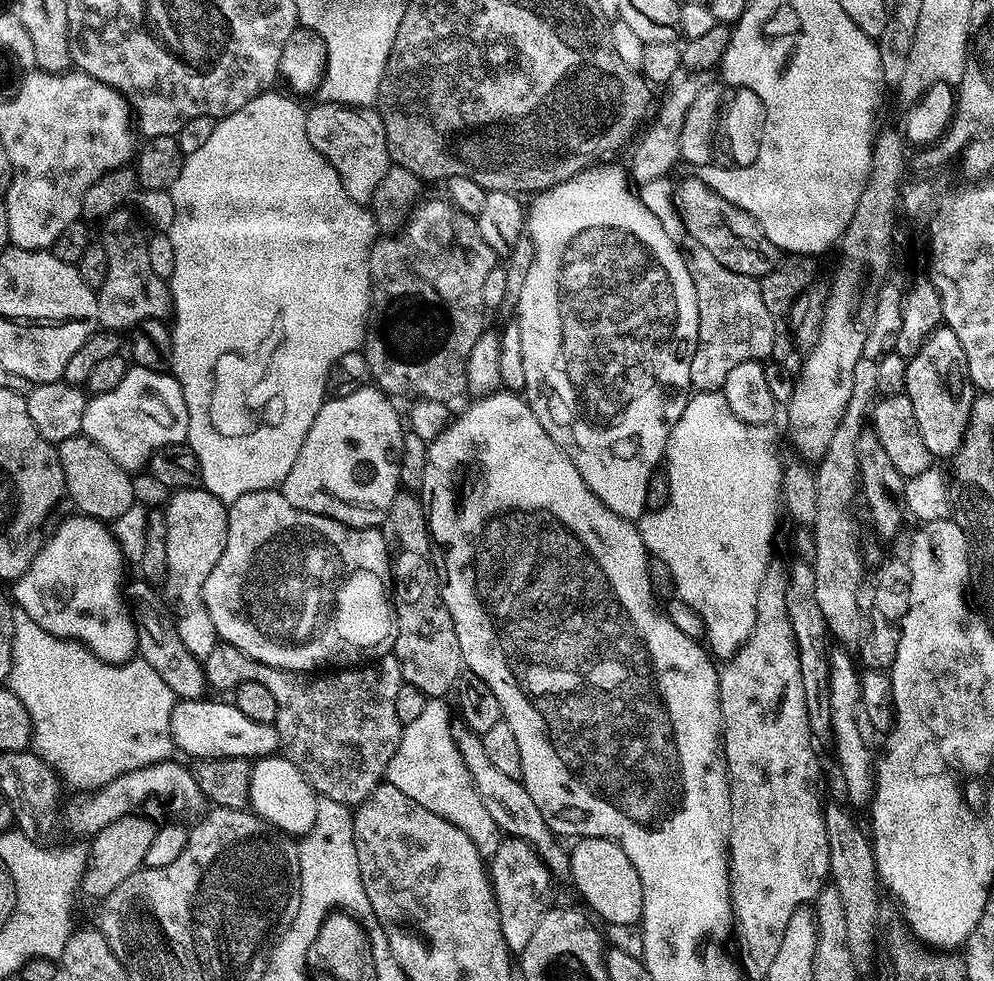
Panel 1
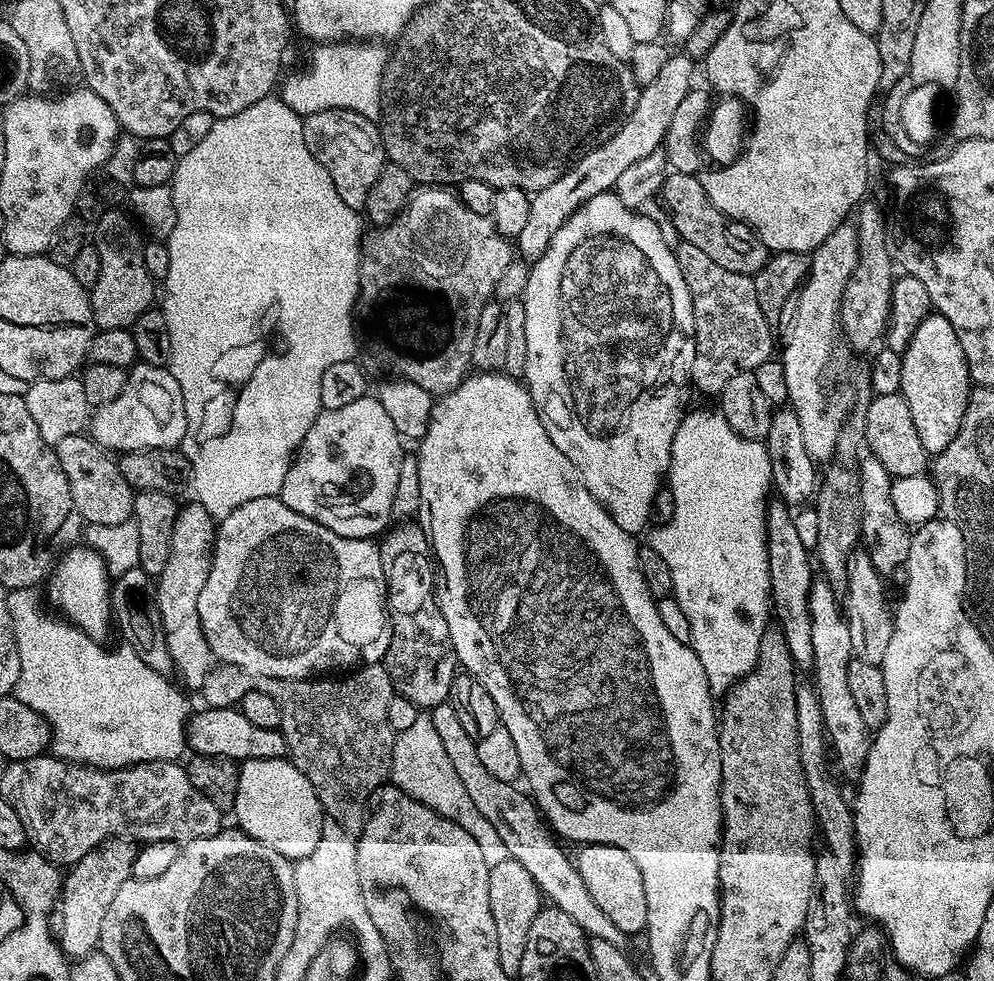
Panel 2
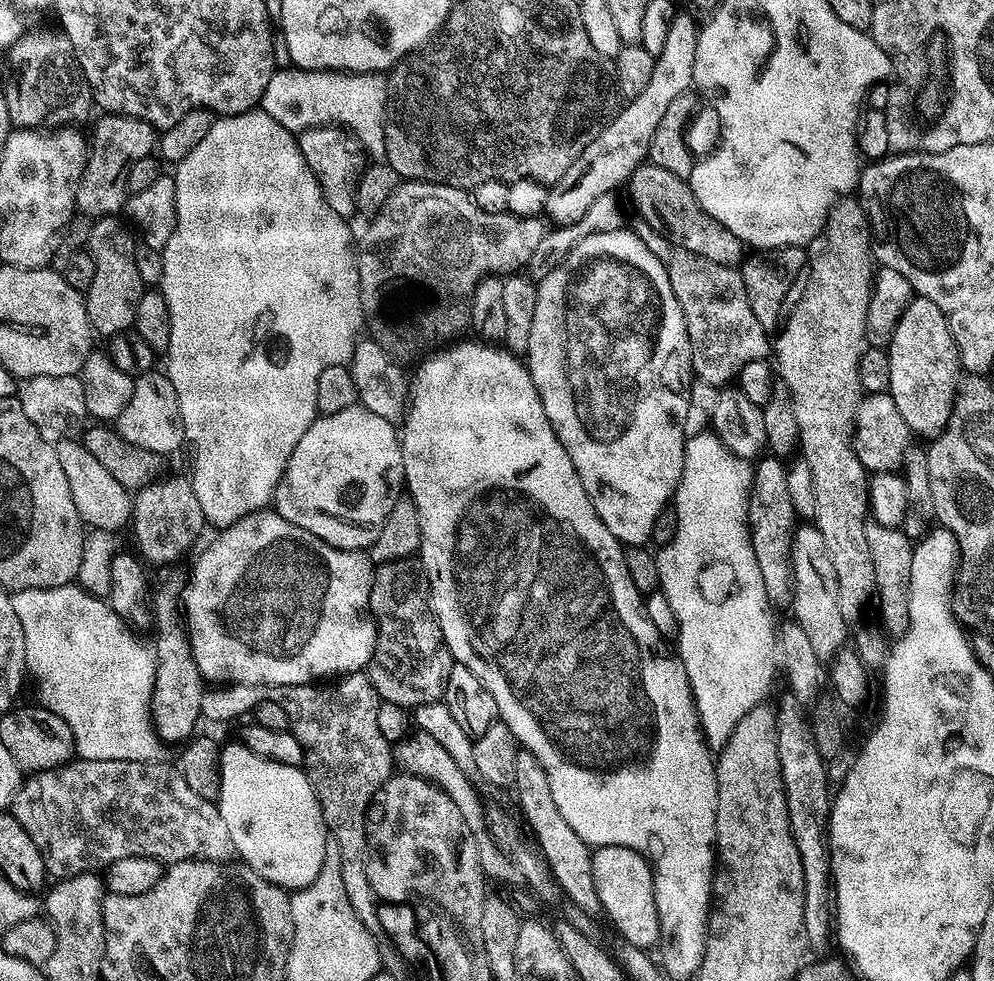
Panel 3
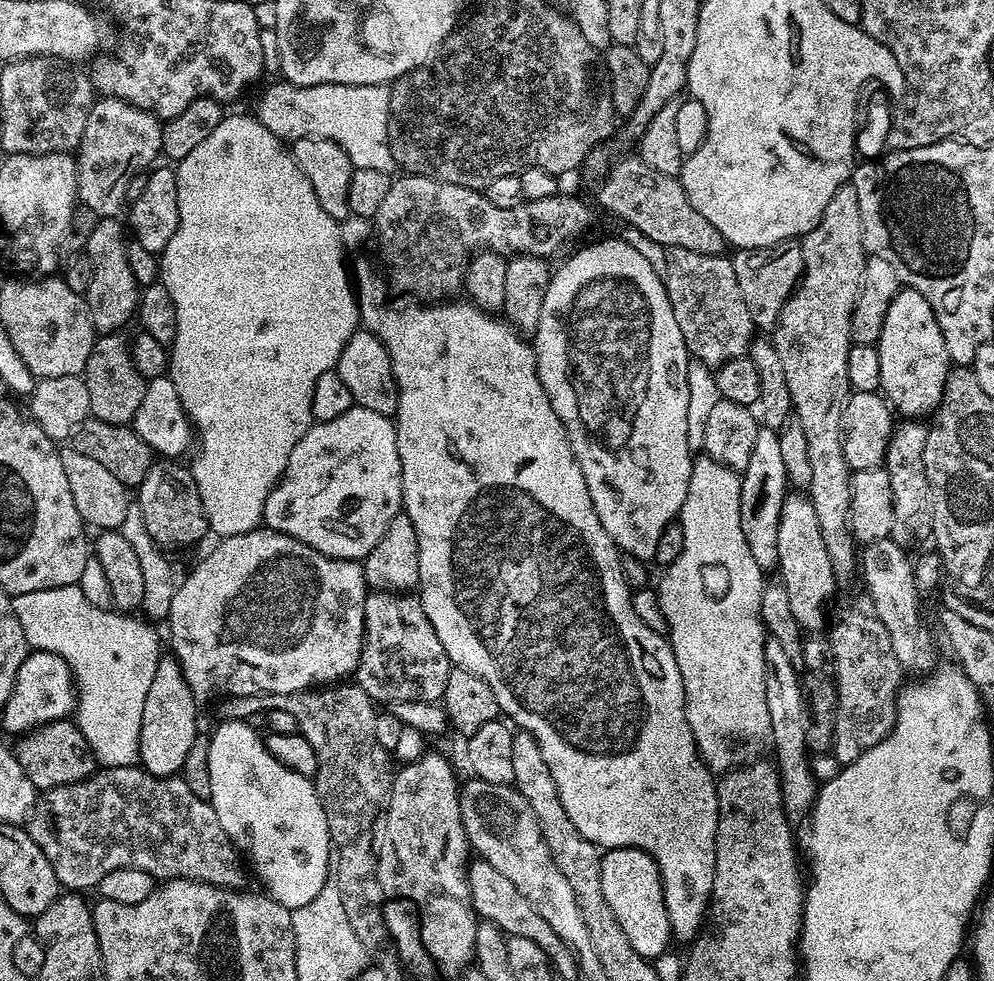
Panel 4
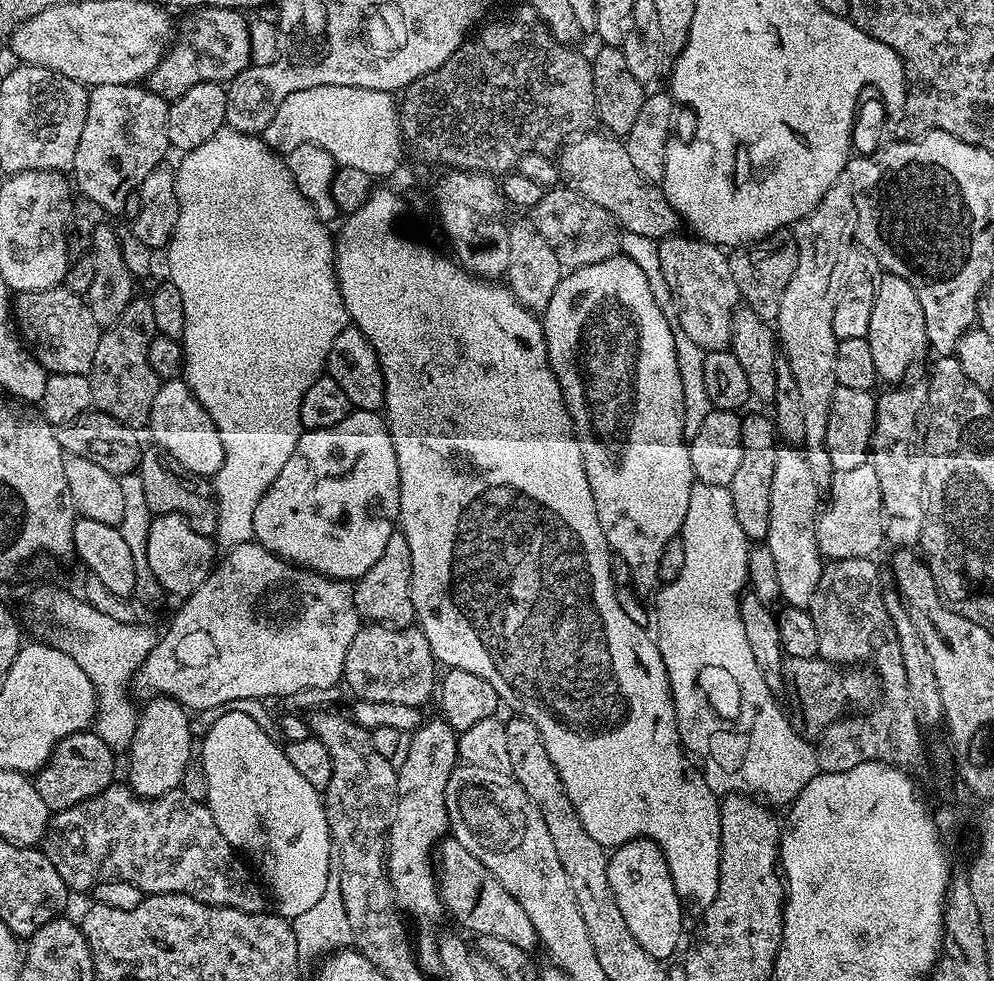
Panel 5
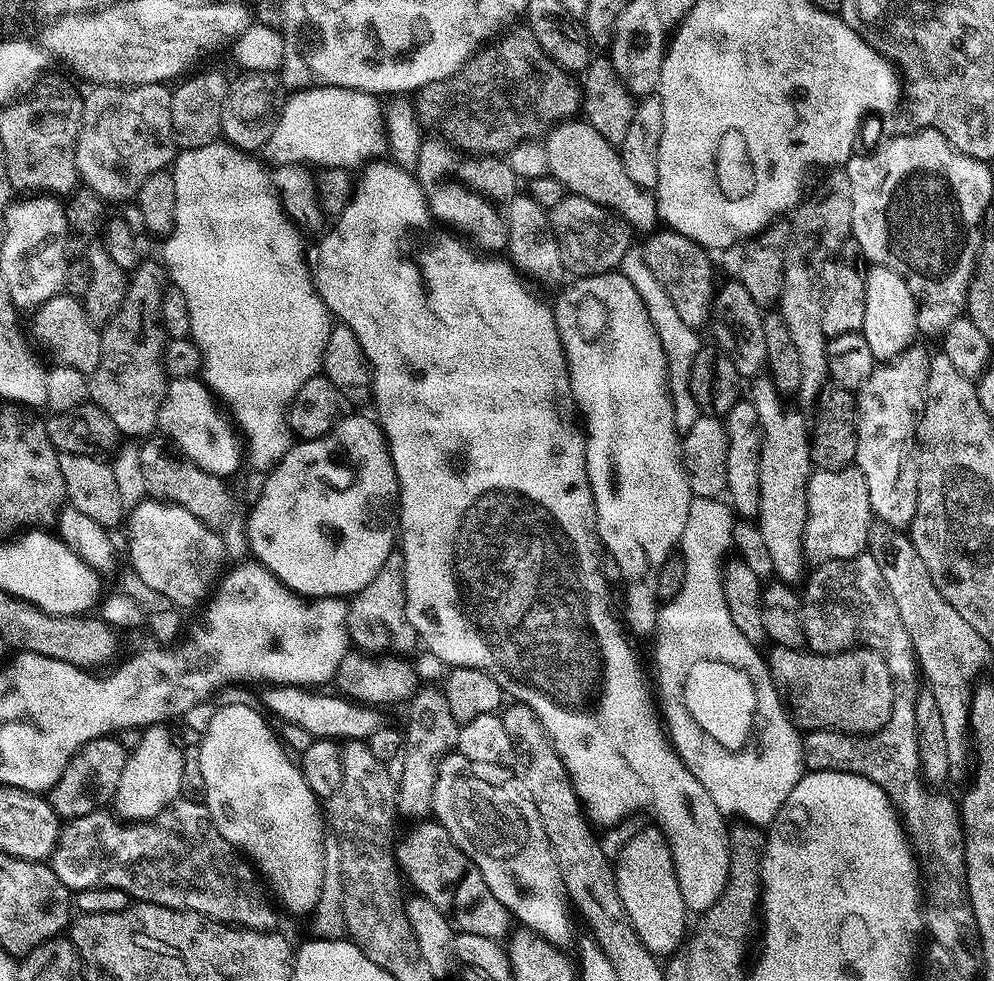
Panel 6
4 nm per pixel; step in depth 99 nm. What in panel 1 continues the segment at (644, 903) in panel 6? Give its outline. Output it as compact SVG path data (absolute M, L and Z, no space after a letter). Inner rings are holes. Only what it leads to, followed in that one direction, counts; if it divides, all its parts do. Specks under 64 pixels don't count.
M585 836L577 839L570 848L568 870L576 892L585 900L587 911L593 917L601 916L608 924L639 925L644 905L642 878L634 870L634 862L626 858L620 844L606 838Z

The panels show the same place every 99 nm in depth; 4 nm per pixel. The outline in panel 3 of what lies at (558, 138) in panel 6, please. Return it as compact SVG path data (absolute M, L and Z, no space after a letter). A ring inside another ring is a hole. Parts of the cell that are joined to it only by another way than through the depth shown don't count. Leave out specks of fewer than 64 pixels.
M645 162L634 170L628 184L632 190L632 200L648 216L657 216L664 223L663 231L676 248L690 250L690 254L698 254L702 258L710 258L710 262L739 265L746 256L746 245L722 222L710 218L702 206L698 206L698 198L694 198L692 187L687 180L678 178L678 174L670 174L670 170L662 170L662 166Z

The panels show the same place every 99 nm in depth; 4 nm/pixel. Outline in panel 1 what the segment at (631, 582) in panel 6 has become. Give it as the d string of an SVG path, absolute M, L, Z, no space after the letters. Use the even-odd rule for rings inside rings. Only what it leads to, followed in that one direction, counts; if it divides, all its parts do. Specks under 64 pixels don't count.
M601 163L599 166L585 168L583 172L579 172L577 176L571 176L569 180L563 180L562 183L556 184L553 188L545 188L543 191L535 193L531 197L532 205L528 204L526 208L526 236L532 241L532 265L526 274L526 282L520 291L520 297L516 299L514 305L514 322L518 326L518 334L522 334L522 363L526 369L526 386L523 390L523 397L528 401L530 410L534 410L534 418L538 418L538 422L542 422L542 430L546 430L546 434L550 434L550 438L554 438L554 442L563 452L570 458L570 462L574 462L574 466L578 470L578 474L582 474L582 482L586 482L586 486L590 486L590 490L600 499L603 504L610 506L610 510L614 510L614 514L618 514L622 518L633 522L639 521L640 517L646 511L646 490L653 472L661 467L664 460L664 451L668 445L670 438L670 430L674 430L674 422L678 422L678 418L682 418L682 410L686 410L686 402L690 393L693 391L690 382L690 362L694 358L694 350L698 342L698 298L694 294L694 282L690 278L690 270L688 263L684 261L684 253L681 245L674 238L670 238L665 233L665 228L658 222L654 214L650 212L640 201L639 195L635 191L628 189L630 185L630 176L627 171L624 172L620 168L615 168L612 164Z

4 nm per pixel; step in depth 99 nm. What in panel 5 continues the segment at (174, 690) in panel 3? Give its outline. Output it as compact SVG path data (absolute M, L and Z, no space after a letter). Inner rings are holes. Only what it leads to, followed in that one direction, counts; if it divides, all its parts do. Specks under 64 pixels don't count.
M156 694L151 698L153 700L139 713L132 747L126 753L127 783L136 795L145 798L177 791L181 787L188 764L194 760L192 728L188 725L189 709L183 708L170 696Z

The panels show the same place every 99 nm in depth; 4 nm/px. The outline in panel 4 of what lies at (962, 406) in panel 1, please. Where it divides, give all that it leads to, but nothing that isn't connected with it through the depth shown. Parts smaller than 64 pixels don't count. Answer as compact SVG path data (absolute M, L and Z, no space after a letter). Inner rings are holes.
M904 286L890 302L890 310L886 310L886 322L882 322L882 334L875 344L882 369L880 392L886 397L889 405L904 418L928 418L935 412L946 386L948 373L954 365L950 354L946 354L946 341L942 338L942 330L938 330L938 318L934 318L934 310L930 310L930 302L918 294L918 290Z

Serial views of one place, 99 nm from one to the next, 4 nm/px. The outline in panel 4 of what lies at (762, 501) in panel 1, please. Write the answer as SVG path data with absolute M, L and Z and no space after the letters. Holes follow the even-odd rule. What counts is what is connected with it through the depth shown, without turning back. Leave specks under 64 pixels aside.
M700 454L693 459L692 473L690 474L690 486L686 490L686 502L680 508L678 522L682 526L682 554L674 558L672 564L663 569L664 577L658 583L660 605L662 614L666 614L668 631L666 639L674 650L674 658L678 662L678 670L682 674L682 686L686 698L686 718L690 722L690 730L694 734L696 748L703 758L705 766L714 774L723 774L739 768L759 757L760 743L767 741L772 735L770 726L770 714L766 710L766 666L764 665L764 641L766 629L760 621L760 603L762 602L762 590L766 583L765 573L754 562L754 554L750 554L750 546L746 546L746 534L742 534L742 518L740 517L740 479L737 469L727 468L725 464L719 464L717 460L711 460L708 455Z

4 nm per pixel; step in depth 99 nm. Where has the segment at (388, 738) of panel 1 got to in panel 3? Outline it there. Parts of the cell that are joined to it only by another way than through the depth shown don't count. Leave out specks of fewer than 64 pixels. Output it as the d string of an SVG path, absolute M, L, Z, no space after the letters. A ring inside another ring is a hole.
M349 674L339 682L332 682L329 688L320 688L324 686L317 686L315 683L310 684L229 684L221 685L212 688L205 689L202 696L200 711L201 717L207 721L212 722L226 722L232 720L238 716L244 714L249 715L251 710L262 701L278 702L283 710L286 710L286 718L289 719L288 727L294 734L294 738L298 738L298 742L302 746L304 751L304 762L302 768L307 773L309 781L311 782L314 790L314 794L317 795L317 800L321 804L322 818L327 828L327 835L330 837L331 843L334 845L334 850L340 855L340 869L342 870L342 884L346 886L346 896L350 898L350 906L354 906L354 914L358 914L358 918L362 918L362 926L366 926L366 930L370 930L370 934L377 938L383 937L384 932L382 925L378 922L378 914L376 908L378 901L374 890L370 886L370 878L366 878L366 866L368 865L368 826L366 823L366 817L368 815L368 805L371 804L374 794L380 789L391 776L394 775L394 748L389 744L386 738L382 738L382 733L378 730L378 706L380 705L381 698L376 692L376 687L370 682L370 678L366 674Z

